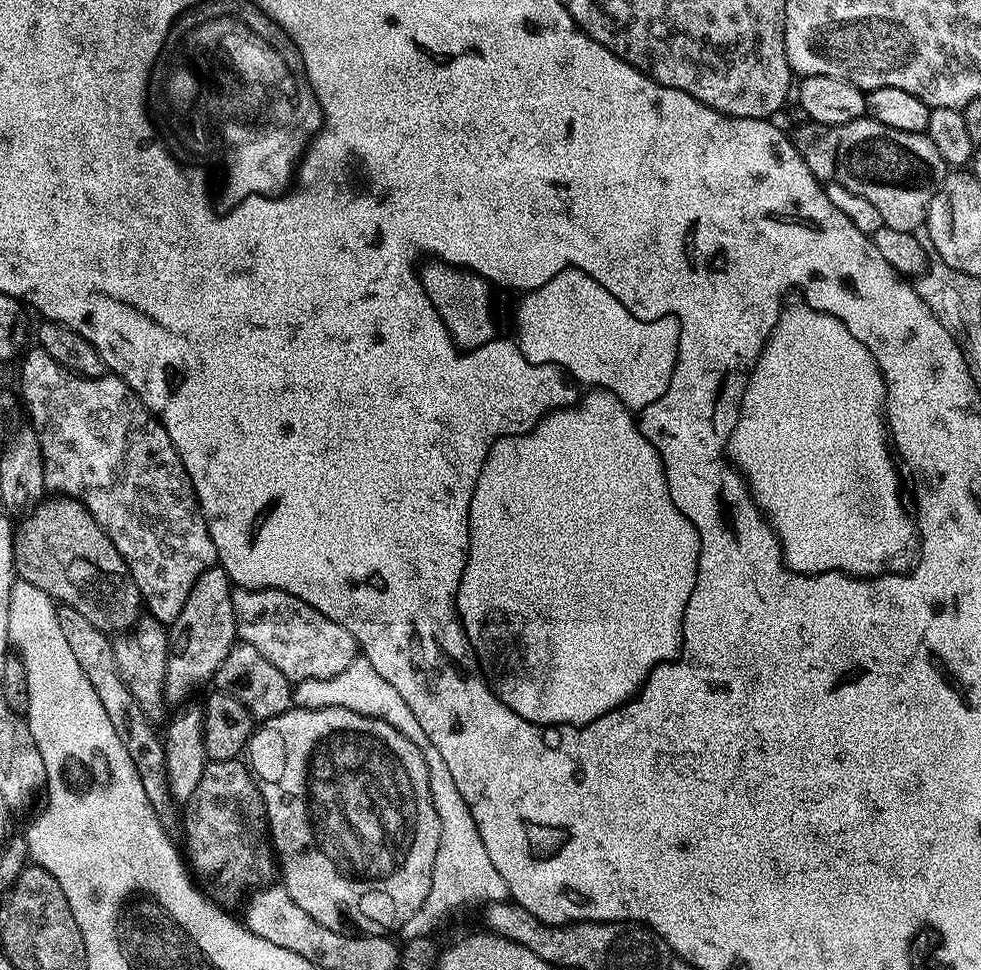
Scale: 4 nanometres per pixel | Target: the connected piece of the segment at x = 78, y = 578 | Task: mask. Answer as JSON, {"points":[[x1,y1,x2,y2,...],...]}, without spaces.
{"points":[[48,498,32,511,23,524,24,538,16,540,16,574,23,583,38,586,38,590,51,596,57,605,78,610,82,618,88,619,103,632,124,634,136,628,142,616,138,586,128,572,122,554,118,554,106,530,98,526,84,504,71,498]]}

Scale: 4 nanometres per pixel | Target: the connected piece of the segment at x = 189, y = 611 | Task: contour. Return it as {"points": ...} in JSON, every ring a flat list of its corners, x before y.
{"points":[[208,568,200,575,198,582,194,582,194,590,190,590,190,598,186,598,182,614,178,614,176,621,167,629,168,674,164,689,169,701,183,701,184,694,199,680,211,681,218,666,222,666,222,658,226,658,233,644,237,643,233,587,233,582,224,568]]}

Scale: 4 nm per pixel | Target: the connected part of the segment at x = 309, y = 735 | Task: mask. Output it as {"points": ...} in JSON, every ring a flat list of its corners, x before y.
{"points":[[291,707,287,712,278,714,274,718,263,721,253,731,248,740,246,749,246,763,252,779,256,782,256,788,264,800,264,809,268,815,268,835,274,849,275,859,278,861,278,872,284,875,282,887,288,891,290,898,327,928,343,929,344,919,349,916,352,920,369,920,377,924,377,929,388,930,392,928,399,930,403,924,410,922,414,914,426,902,426,894,432,889,432,871,434,870,434,854,438,854,438,838,440,837,440,823,438,822,438,810,434,810,434,802,430,794,430,778,426,758,420,752,420,747,406,734,402,734,394,726,386,721,379,720,373,716,363,716,354,710,345,708,309,708]]}

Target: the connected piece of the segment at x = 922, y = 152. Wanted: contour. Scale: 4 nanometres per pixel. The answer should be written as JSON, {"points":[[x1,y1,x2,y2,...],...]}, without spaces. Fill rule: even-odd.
{"points":[[871,118,845,124,804,122,794,132,798,154,822,182,854,190,882,214,884,227,916,232,928,219,928,207,950,171,934,142,923,132,894,130]]}

